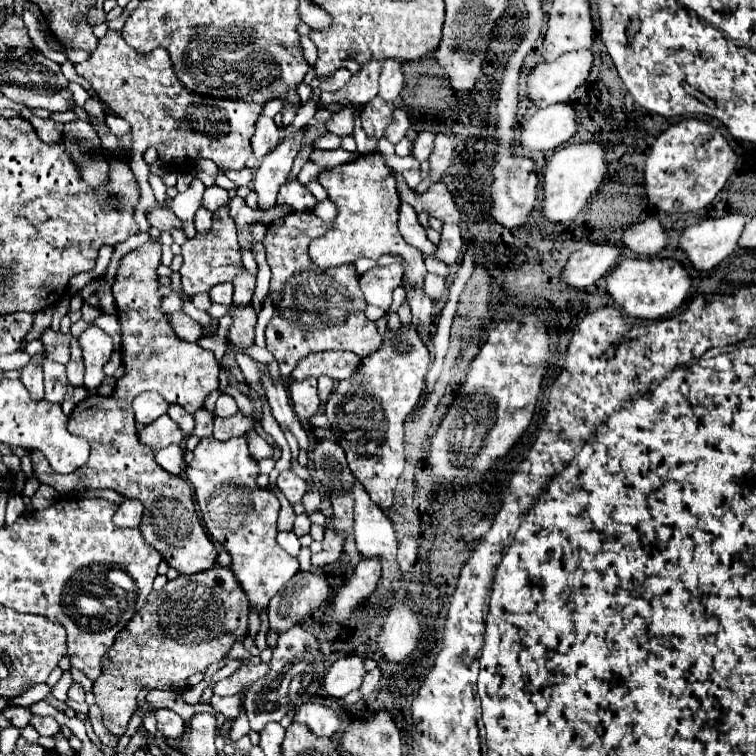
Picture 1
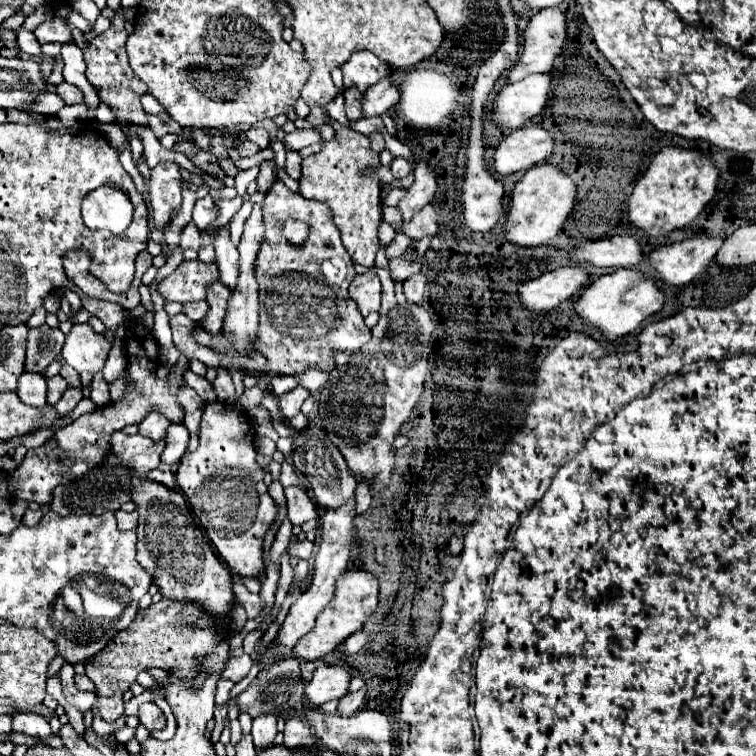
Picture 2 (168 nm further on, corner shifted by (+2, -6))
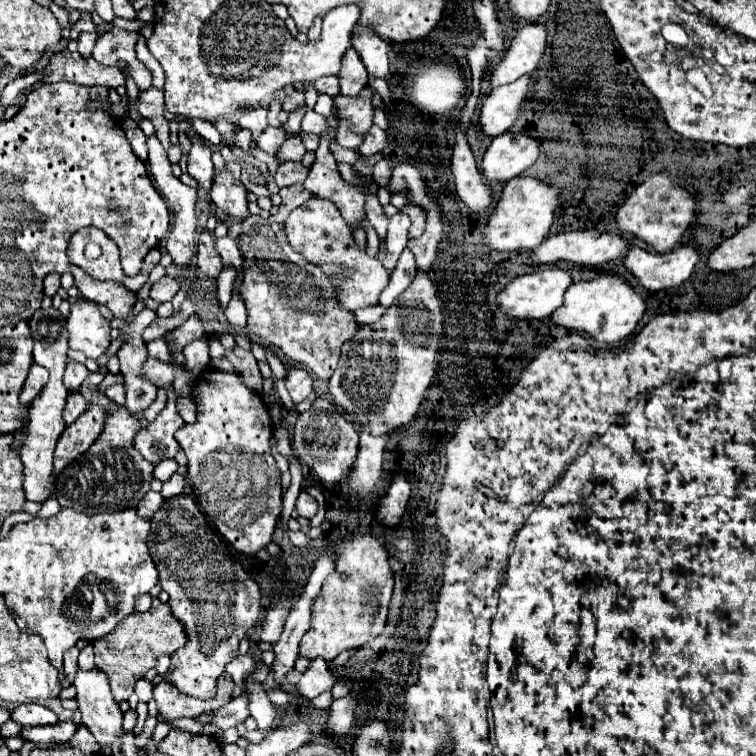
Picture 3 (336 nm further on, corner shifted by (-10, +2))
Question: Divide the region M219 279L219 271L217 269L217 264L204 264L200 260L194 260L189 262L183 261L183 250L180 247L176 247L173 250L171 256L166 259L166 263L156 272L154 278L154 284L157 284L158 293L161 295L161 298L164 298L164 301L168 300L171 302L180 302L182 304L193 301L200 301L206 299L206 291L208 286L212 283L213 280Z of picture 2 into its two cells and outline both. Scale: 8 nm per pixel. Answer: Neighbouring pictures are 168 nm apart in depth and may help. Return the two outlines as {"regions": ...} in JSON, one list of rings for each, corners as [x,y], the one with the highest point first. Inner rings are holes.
{"regions":[[[[176,247],[176,249],[173,250],[173,253],[171,256],[169,256],[166,259],[166,263],[156,272],[156,276],[154,278],[154,284],[157,284],[159,282],[162,282],[164,278],[167,278],[182,264],[183,261],[183,250],[180,247]]],[[[200,260],[182,264],[158,283],[158,293],[164,301],[182,304],[206,299],[206,291],[213,280],[219,279],[217,264],[204,264]]]]}

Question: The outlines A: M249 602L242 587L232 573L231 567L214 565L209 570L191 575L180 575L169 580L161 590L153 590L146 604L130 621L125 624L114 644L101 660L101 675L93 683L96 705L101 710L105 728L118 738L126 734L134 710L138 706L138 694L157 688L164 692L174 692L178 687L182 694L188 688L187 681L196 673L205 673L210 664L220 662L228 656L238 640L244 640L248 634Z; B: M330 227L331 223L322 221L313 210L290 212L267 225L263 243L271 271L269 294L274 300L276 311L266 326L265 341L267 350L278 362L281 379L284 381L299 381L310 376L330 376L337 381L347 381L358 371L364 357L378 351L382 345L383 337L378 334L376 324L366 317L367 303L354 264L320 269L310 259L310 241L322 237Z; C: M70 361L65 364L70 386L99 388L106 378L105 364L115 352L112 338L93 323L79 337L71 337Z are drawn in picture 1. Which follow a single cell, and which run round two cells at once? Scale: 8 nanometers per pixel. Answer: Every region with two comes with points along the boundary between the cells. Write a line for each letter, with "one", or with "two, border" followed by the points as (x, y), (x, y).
A: one
B: two, border (363, 357), (347, 350), (315, 352), (305, 357), (297, 365), (290, 374), (290, 379)
C: two, border (78, 337), (77, 341), (81, 348), (84, 365), (82, 374), (83, 385)

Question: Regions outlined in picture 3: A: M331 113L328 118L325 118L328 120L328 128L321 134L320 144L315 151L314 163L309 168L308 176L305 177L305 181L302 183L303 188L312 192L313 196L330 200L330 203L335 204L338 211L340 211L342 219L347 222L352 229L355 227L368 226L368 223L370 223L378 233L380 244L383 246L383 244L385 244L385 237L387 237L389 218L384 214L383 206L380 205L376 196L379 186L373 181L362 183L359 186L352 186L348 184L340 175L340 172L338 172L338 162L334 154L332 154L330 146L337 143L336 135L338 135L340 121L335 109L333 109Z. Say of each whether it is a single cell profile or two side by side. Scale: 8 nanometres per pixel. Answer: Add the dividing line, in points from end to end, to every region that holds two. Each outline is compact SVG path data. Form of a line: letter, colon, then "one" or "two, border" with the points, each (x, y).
A: two, border (375, 195), (370, 194), (365, 202), (364, 211), (369, 222)

